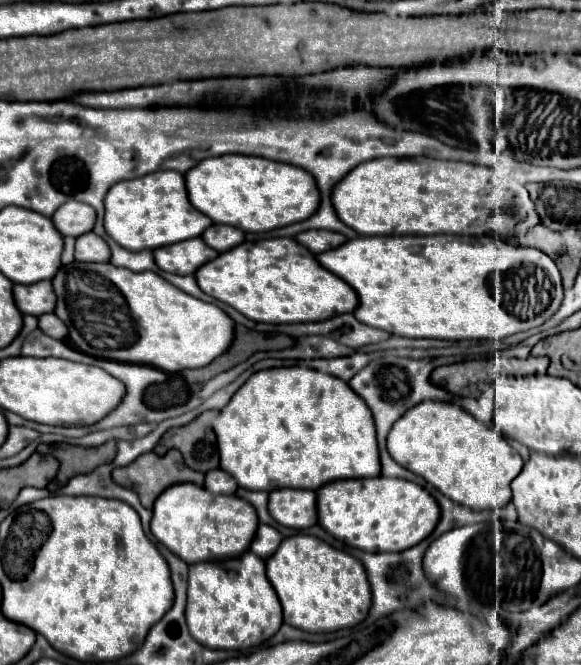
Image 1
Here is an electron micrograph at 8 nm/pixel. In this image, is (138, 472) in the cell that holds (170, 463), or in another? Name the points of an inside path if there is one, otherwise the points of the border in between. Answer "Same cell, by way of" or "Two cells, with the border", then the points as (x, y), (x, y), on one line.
Same cell, by way of (154, 467)

